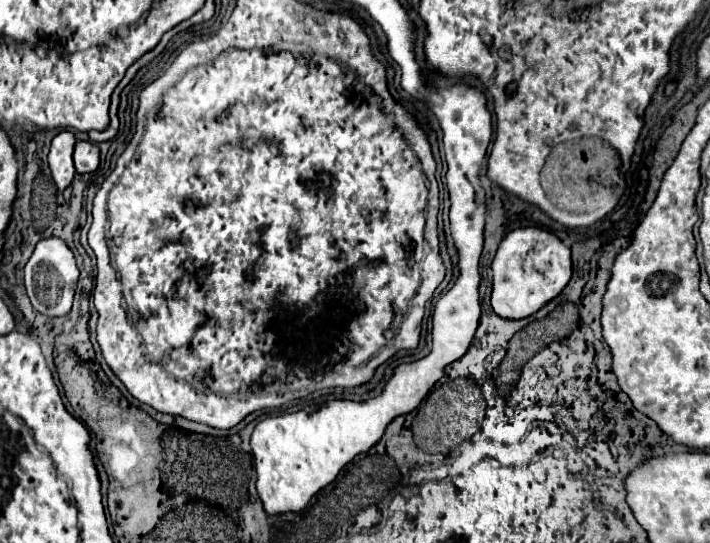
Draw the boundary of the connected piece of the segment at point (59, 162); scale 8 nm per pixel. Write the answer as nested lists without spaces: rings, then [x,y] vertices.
[[[61,131],[51,141],[49,167],[59,191],[63,191],[73,181],[73,175],[75,175],[73,147],[75,147],[75,135],[71,131]]]

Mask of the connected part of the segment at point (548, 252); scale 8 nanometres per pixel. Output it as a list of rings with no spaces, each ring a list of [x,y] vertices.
[[[523,227],[505,235],[491,263],[493,295],[491,307],[505,319],[525,319],[555,299],[571,281],[571,249],[541,227]]]

